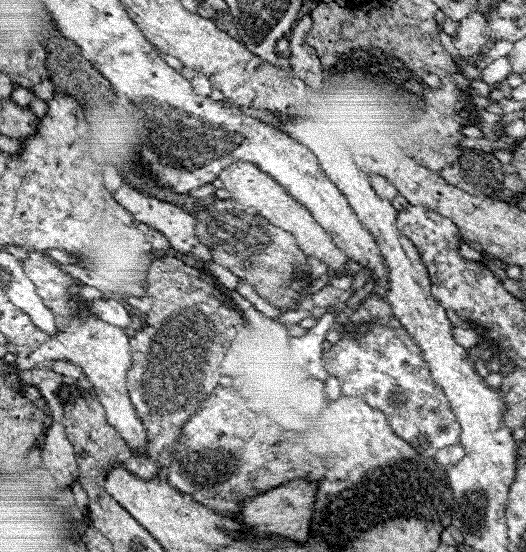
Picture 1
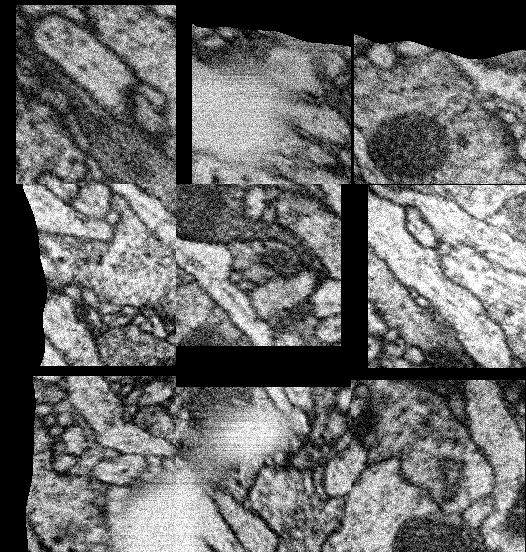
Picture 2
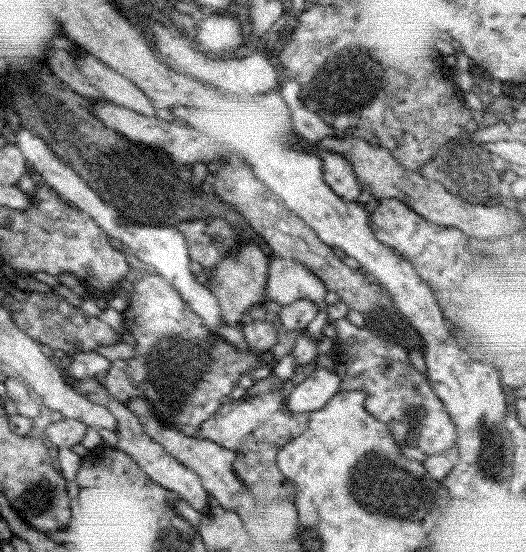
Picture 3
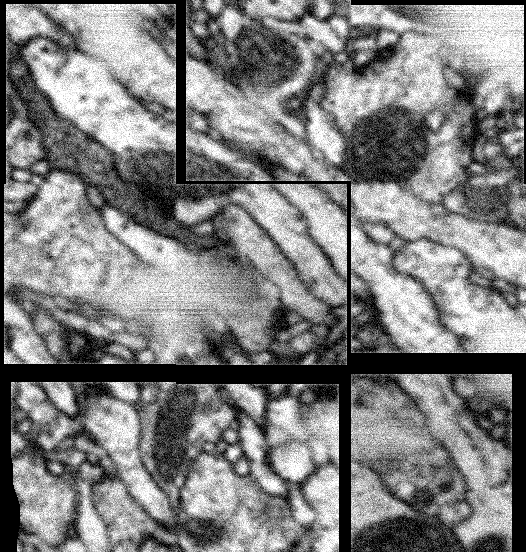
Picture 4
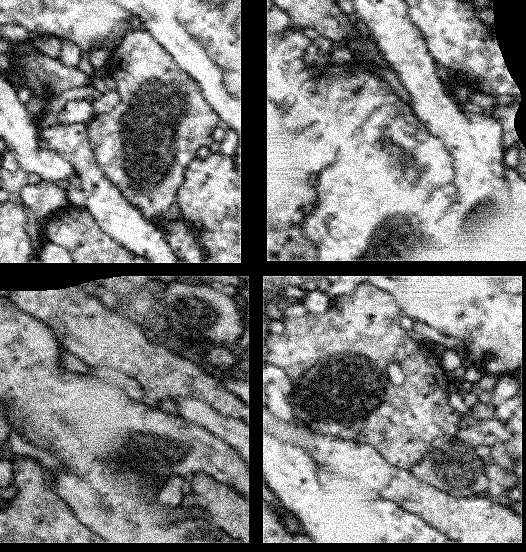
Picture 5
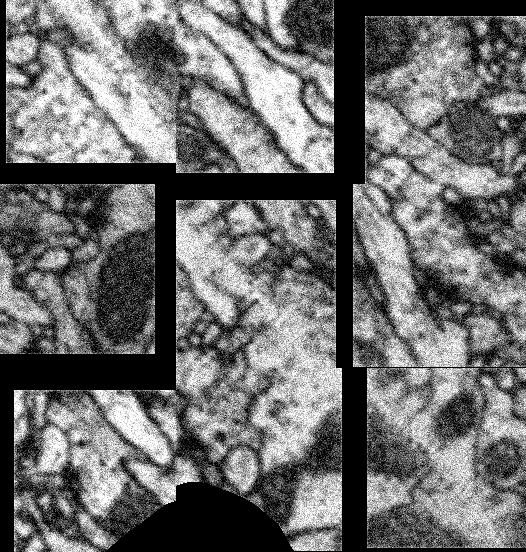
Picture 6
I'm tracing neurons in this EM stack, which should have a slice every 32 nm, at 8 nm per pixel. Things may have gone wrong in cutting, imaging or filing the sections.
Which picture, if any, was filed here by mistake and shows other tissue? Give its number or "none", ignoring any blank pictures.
none

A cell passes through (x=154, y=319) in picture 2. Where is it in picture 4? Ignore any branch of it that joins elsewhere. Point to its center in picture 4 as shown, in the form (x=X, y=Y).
(x=114, y=324)

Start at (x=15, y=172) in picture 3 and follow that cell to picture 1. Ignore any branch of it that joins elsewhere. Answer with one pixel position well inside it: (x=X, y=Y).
(x=5, y=117)

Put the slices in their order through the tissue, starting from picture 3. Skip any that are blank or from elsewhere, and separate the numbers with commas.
3, 2, 6, 5, 4, 1

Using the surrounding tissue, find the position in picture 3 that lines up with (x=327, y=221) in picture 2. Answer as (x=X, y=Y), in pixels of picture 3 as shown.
(x=260, y=194)

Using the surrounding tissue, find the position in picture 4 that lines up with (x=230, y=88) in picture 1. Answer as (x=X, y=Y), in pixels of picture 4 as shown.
(x=231, y=131)

